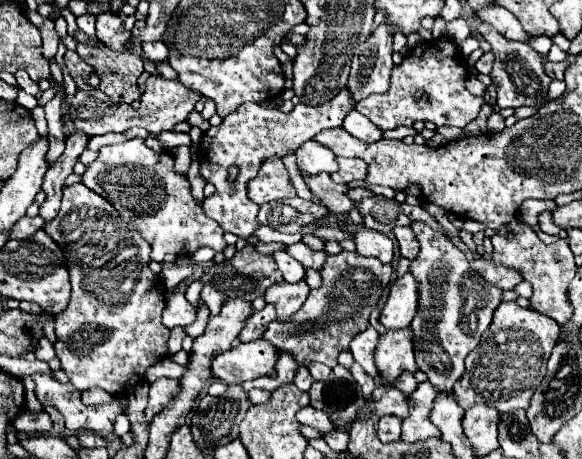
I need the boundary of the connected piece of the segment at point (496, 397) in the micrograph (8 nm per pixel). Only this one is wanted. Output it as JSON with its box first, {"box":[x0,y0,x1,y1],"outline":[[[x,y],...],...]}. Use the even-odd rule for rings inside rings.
{"box":[453,301,561,413],"outline":[[[515,301],[501,303],[493,313],[491,325],[481,335],[481,343],[465,359],[467,371],[453,387],[453,395],[455,395],[457,403],[463,409],[467,409],[475,403],[491,403],[491,407],[497,407],[501,413],[509,413],[509,411],[517,411],[517,409],[527,411],[531,395],[535,393],[535,389],[543,381],[543,375],[547,373],[547,359],[551,355],[551,349],[559,341],[559,335],[561,335],[561,327],[555,323],[555,319],[541,315],[537,311],[531,311],[531,309],[523,309]]]}

